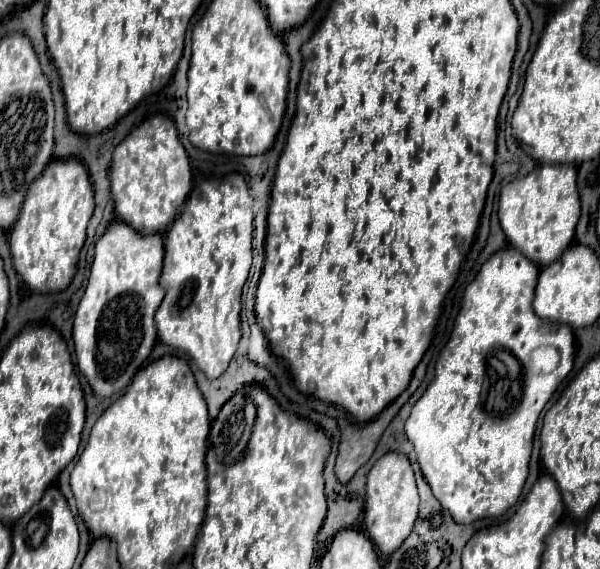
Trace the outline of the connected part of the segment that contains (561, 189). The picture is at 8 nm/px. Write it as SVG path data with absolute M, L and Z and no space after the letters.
M541 164L525 178L509 182L501 190L499 220L513 248L521 250L537 266L549 266L573 244L579 220L577 168L573 164Z

